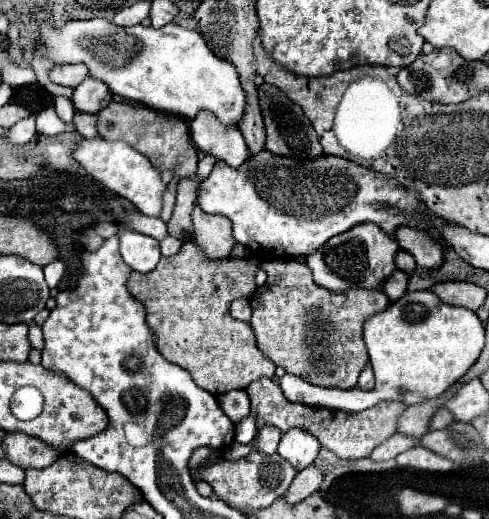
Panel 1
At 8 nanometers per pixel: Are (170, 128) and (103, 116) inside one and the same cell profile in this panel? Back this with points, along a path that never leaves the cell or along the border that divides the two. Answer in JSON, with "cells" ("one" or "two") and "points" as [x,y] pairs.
{"cells":"one","points":[[136,125]]}

